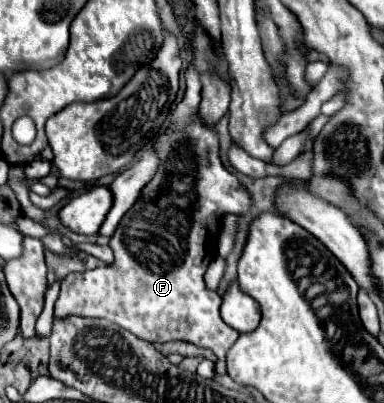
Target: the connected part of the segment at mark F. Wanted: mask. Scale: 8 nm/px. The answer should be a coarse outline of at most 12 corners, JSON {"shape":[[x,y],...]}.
{"shape":[[199,113],[159,135],[159,167],[55,315],[149,343],[239,333],[203,273],[223,213],[253,199]]}

